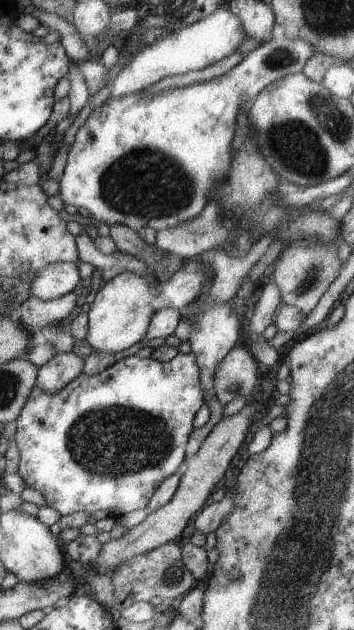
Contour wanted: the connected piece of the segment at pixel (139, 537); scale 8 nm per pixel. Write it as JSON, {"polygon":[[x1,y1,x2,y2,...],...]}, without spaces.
{"polygon":[[254,399,254,401,246,403,244,408,236,415,222,418,201,443,198,452,192,457,186,458,188,468,181,476,178,489,168,503,151,511,138,525,133,525,125,536,113,539,102,546,99,561,94,564,99,572,105,574,113,572,118,565,125,564,126,560,153,551,154,548,160,547,167,541,176,539,184,531,184,527,196,515,196,511,204,507,210,493,215,491,216,483,228,471,230,461,234,459,236,451,242,447,242,443,246,439,246,433,248,433,248,427,250,427,250,421,256,415,256,413,250,413,250,404,259,405,259,402]]}

